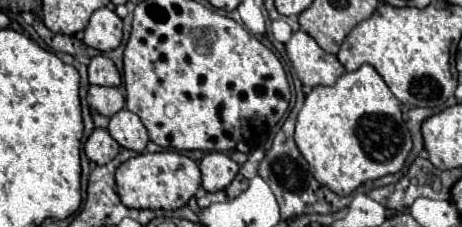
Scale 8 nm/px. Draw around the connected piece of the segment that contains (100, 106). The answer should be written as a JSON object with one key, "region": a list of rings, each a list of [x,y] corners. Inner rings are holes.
{"region":[[[90,85],[86,101],[88,101],[92,111],[96,111],[96,113],[100,113],[104,117],[112,117],[124,107],[124,97],[116,87]]]}

